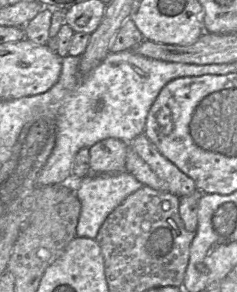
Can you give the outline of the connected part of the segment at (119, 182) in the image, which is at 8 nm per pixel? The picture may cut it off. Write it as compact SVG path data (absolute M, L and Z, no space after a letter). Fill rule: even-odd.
M128 172L114 174L90 173L83 179L72 175L70 189L76 192L81 202L81 213L77 225L77 236L96 238L108 215L130 194L144 186ZM81 180L81 182L79 182Z

